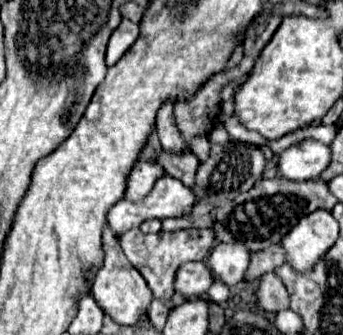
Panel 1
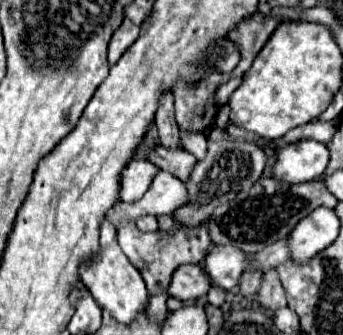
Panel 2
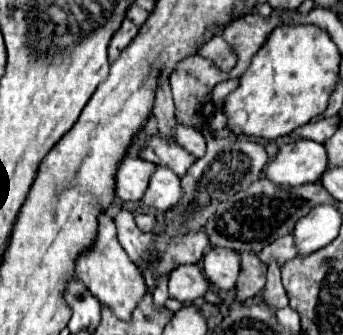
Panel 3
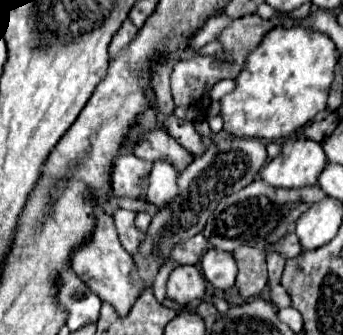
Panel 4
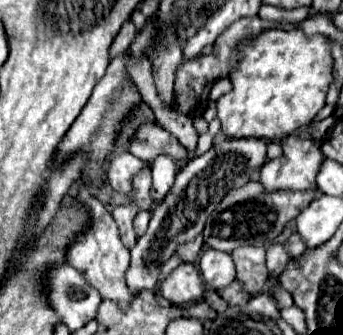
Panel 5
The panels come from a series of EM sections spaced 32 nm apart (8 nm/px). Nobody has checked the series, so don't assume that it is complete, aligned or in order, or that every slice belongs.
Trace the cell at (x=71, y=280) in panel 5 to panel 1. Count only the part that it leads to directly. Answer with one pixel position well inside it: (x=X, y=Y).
(x=88, y=324)

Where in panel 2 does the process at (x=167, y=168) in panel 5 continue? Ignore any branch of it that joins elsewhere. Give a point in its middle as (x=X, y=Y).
(x=168, y=193)

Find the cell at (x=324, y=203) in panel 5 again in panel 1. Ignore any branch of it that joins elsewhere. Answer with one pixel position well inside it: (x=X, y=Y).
(x=311, y=238)

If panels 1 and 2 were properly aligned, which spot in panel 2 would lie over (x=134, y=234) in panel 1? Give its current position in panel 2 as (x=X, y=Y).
(x=132, y=234)

